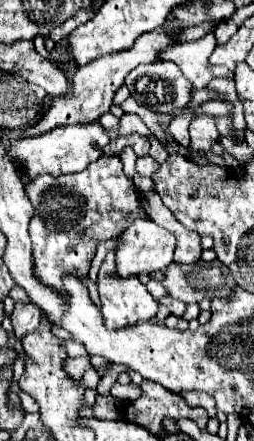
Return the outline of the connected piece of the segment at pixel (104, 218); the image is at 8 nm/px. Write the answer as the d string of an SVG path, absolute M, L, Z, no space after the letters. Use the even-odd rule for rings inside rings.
M102 155L84 173L80 173L80 187L72 185L68 177L38 177L26 185L26 195L34 205L34 219L30 221L30 239L34 249L36 277L58 291L62 291L62 277L84 277L90 261L96 255L96 245L118 237L136 217L146 217L132 179L122 173L118 157Z

